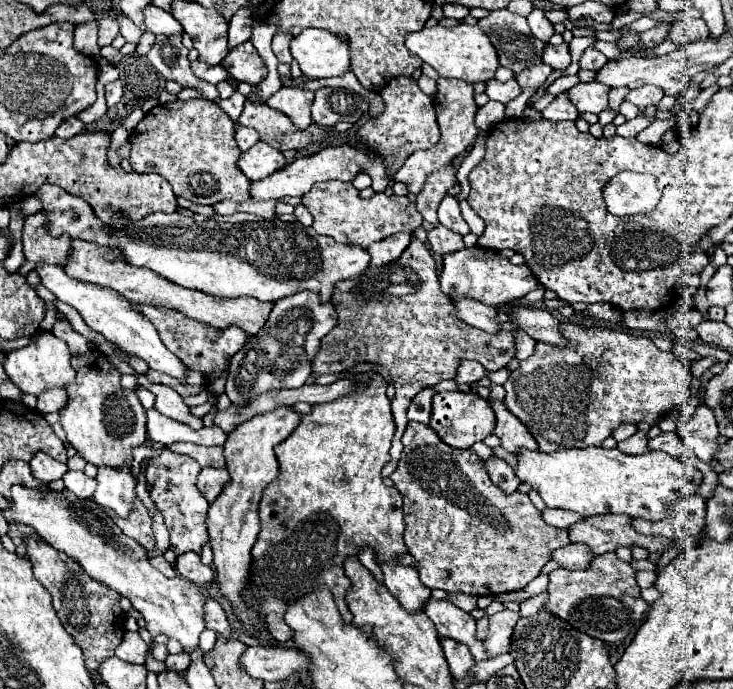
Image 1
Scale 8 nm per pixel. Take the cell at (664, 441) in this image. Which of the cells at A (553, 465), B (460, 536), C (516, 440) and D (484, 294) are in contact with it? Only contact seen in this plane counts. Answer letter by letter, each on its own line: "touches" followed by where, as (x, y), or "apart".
A: touches (667, 453)
B: apart
C: apart
D: apart

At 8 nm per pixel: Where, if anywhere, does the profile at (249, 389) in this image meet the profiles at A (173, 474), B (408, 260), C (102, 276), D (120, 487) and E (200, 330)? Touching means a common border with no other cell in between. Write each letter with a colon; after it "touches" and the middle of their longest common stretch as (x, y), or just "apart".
A: apart
B: touches (325, 335)
C: touches (265, 322)
D: apart
E: touches (236, 353)

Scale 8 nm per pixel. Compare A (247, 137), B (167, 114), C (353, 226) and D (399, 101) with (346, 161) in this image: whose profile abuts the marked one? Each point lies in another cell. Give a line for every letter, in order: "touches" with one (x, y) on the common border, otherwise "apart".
A: apart
B: touches (248, 189)
C: touches (326, 181)
D: touches (379, 157)

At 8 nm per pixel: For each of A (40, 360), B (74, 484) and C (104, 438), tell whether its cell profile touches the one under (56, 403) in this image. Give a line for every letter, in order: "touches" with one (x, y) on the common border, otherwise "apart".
A: touches (51, 387)
B: apart
C: touches (66, 401)

